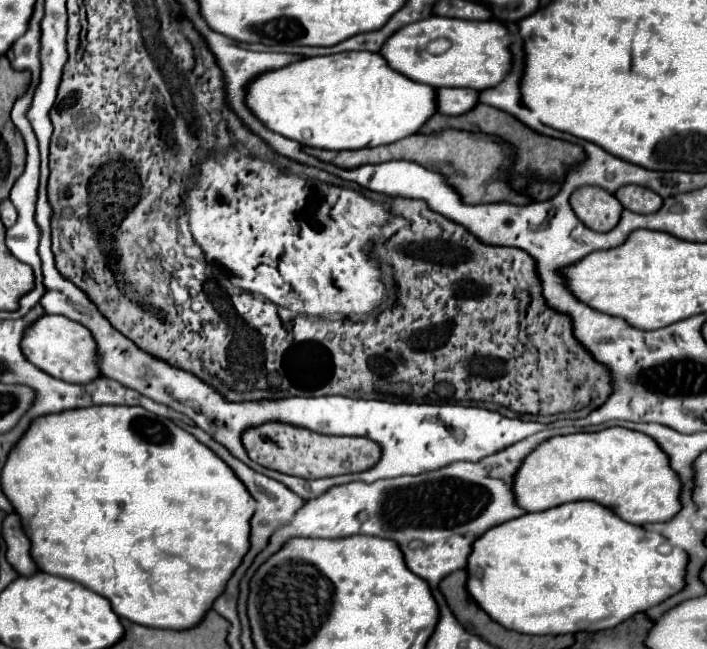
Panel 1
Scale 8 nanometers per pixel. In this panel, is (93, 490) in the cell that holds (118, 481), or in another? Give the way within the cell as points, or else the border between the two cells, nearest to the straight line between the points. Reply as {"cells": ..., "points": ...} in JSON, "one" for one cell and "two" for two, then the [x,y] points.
{"cells":"one","points":[[101,487]]}

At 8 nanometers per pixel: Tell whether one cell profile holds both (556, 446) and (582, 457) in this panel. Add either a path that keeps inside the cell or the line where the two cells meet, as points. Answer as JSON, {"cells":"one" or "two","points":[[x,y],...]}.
{"cells":"one","points":[[570,451]]}

